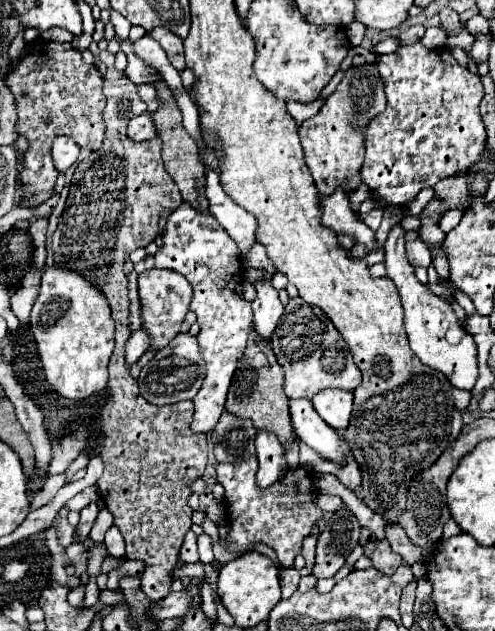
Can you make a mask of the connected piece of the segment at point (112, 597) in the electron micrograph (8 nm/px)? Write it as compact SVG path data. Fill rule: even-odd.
M119 589L116 591L101 590L101 594L99 594L99 600L101 600L106 606L113 606L117 602L121 602L123 599L124 595Z

